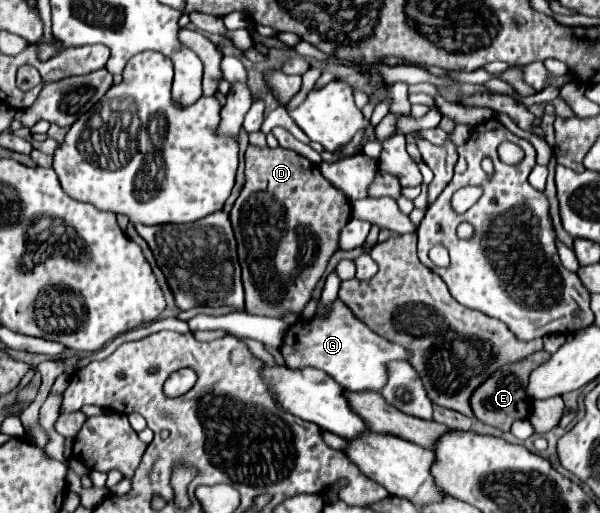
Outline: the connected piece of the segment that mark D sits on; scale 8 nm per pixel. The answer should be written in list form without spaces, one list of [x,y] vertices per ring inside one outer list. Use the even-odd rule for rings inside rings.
[[[250,144],[248,150],[246,150],[246,184],[244,184],[244,188],[242,188],[238,200],[234,202],[234,208],[230,212],[230,222],[232,222],[232,228],[234,228],[236,240],[238,240],[238,256],[240,256],[240,266],[242,266],[244,292],[246,292],[246,312],[250,312],[250,314],[266,314],[266,316],[274,316],[274,318],[280,318],[288,310],[300,314],[302,308],[306,306],[306,302],[312,298],[312,290],[314,290],[316,282],[320,280],[320,276],[324,274],[330,256],[338,250],[338,234],[346,226],[346,222],[350,220],[350,212],[352,212],[350,210],[350,200],[338,188],[334,188],[330,182],[326,182],[326,178],[320,174],[316,164],[312,164],[304,156],[298,156],[292,150],[258,148],[258,146]]]

